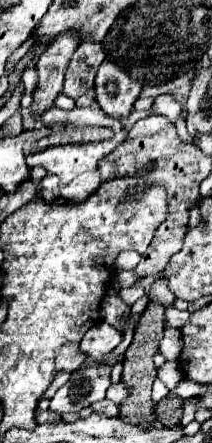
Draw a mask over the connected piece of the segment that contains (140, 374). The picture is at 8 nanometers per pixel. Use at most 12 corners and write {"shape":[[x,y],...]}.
{"shape":[[150,302],[124,354],[130,396],[120,418],[152,426],[152,356],[164,334],[164,308]]}

